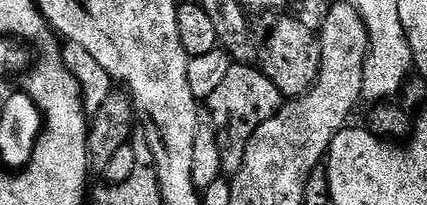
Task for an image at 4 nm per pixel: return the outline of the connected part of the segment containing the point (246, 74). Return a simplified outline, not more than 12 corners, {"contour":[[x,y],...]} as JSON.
{"contour":[[230,65],[207,99],[226,175],[283,99],[256,65]]}

